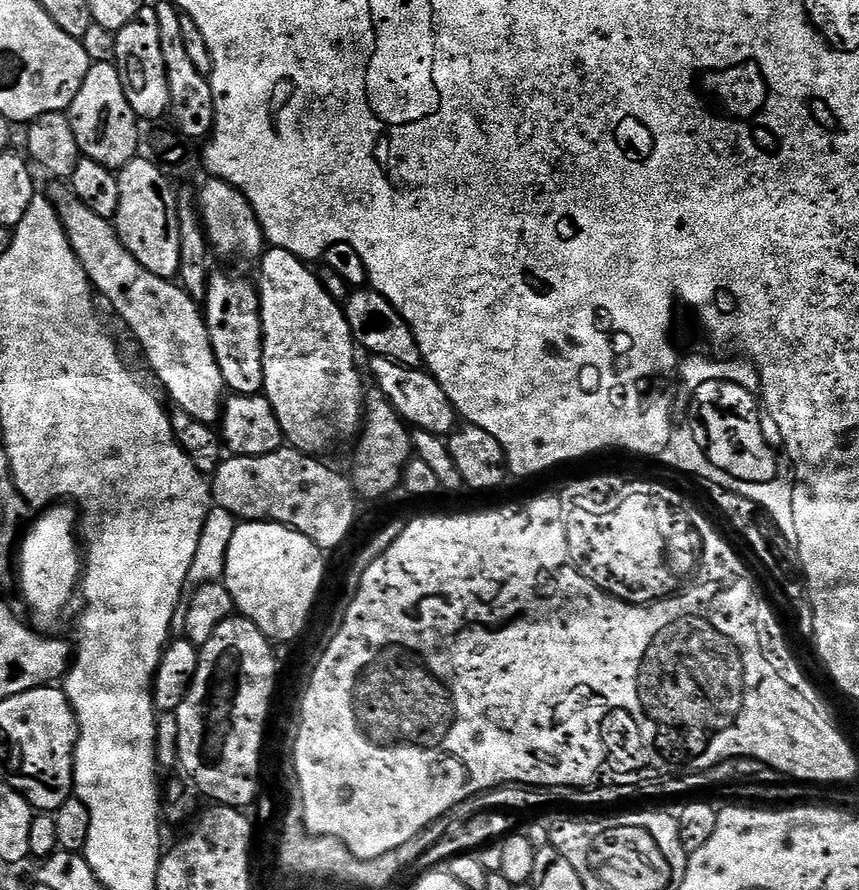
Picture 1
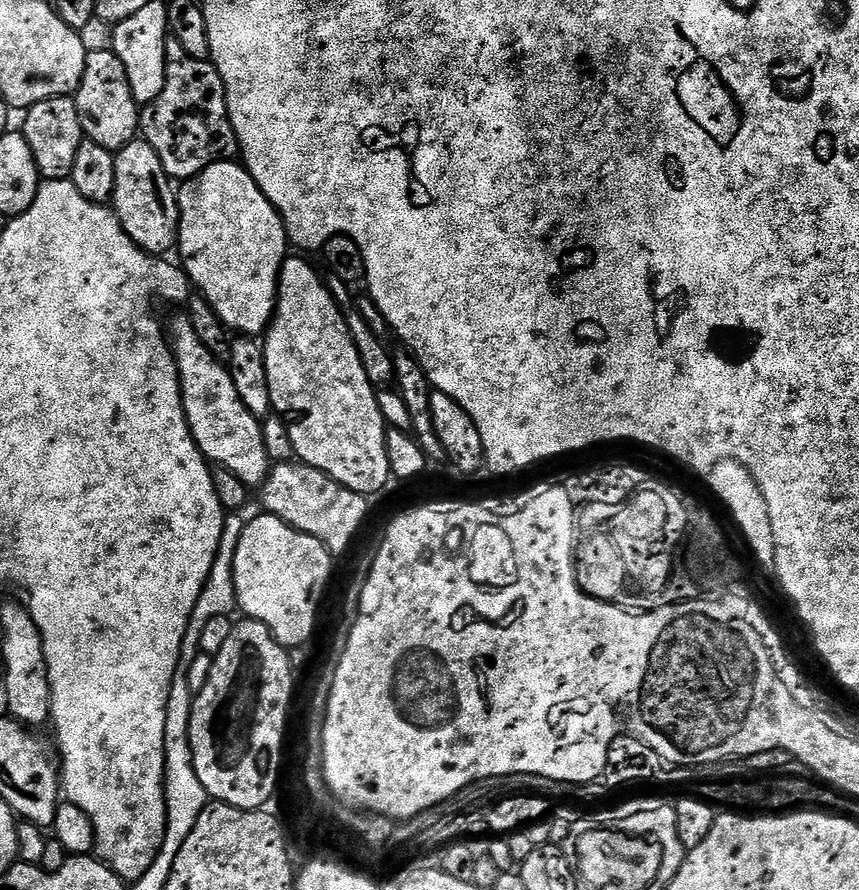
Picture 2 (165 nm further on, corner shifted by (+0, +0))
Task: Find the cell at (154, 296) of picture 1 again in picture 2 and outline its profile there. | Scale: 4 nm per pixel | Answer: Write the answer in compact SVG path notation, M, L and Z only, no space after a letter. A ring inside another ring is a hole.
M181 314L172 328L170 324L170 343L180 371L180 389L188 428L204 459L213 465L220 464L216 466L234 473L244 484L263 485L270 471L270 461L261 417L246 410L246 402L238 398L234 378L227 367L210 354L206 346L202 346L202 338L194 334L194 326L190 326L187 315Z

